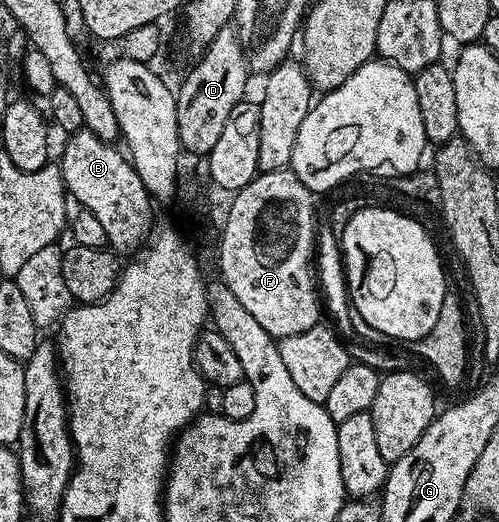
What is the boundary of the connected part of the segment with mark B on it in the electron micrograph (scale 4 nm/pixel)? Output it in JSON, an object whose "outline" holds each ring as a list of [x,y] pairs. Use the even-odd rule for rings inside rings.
{"outline":[[[86,129],[74,132],[63,147],[63,160],[57,163],[63,172],[63,185],[72,200],[79,202],[82,210],[93,213],[105,229],[107,247],[120,257],[131,257],[152,238],[151,195],[141,185],[135,167],[115,143],[101,141]]]}

